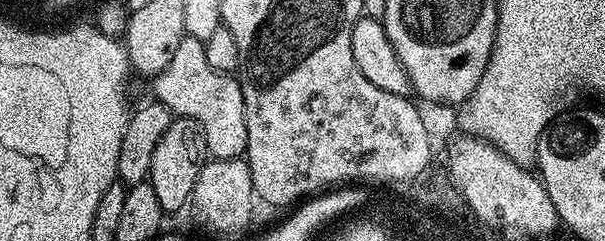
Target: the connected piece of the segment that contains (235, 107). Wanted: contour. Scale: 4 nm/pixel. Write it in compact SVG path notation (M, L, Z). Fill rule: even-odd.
M185 35L167 68L150 81L154 99L176 117L188 116L203 128L208 153L217 160L237 160L247 151L245 106L238 79L213 70L205 58L203 41Z

